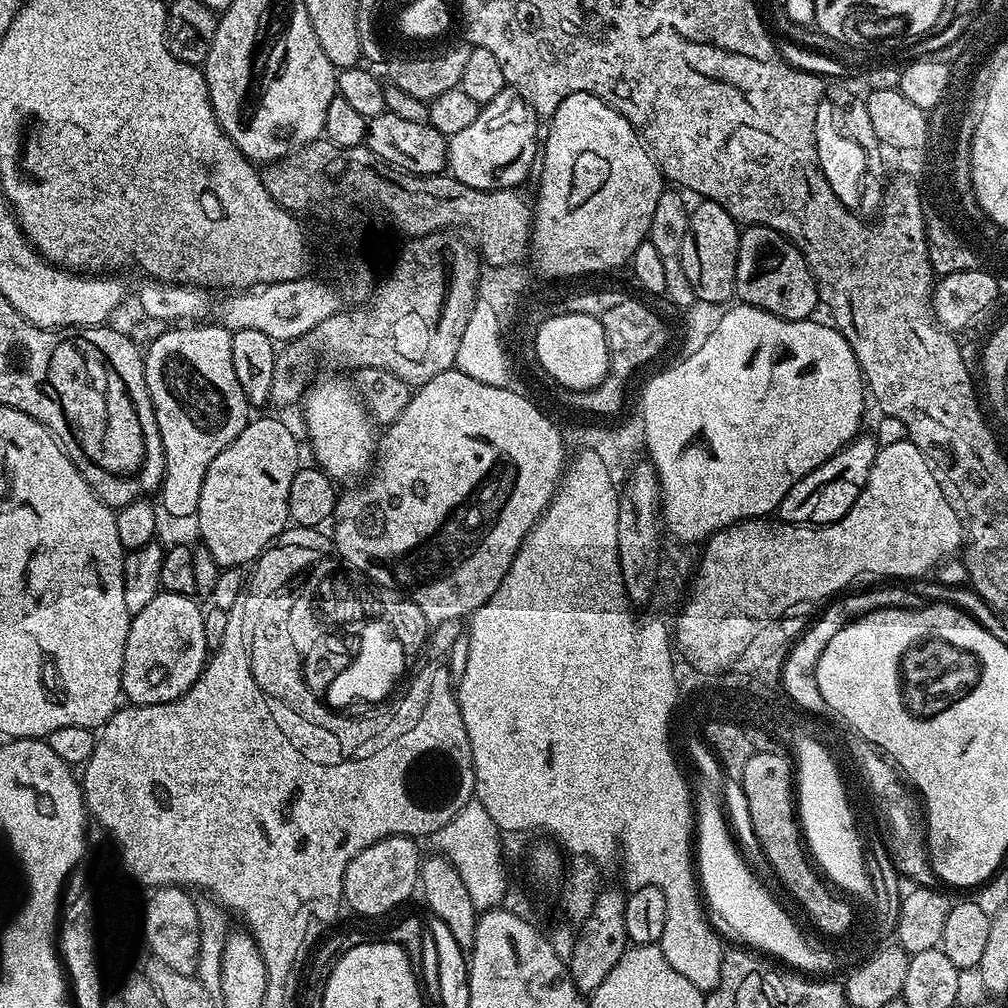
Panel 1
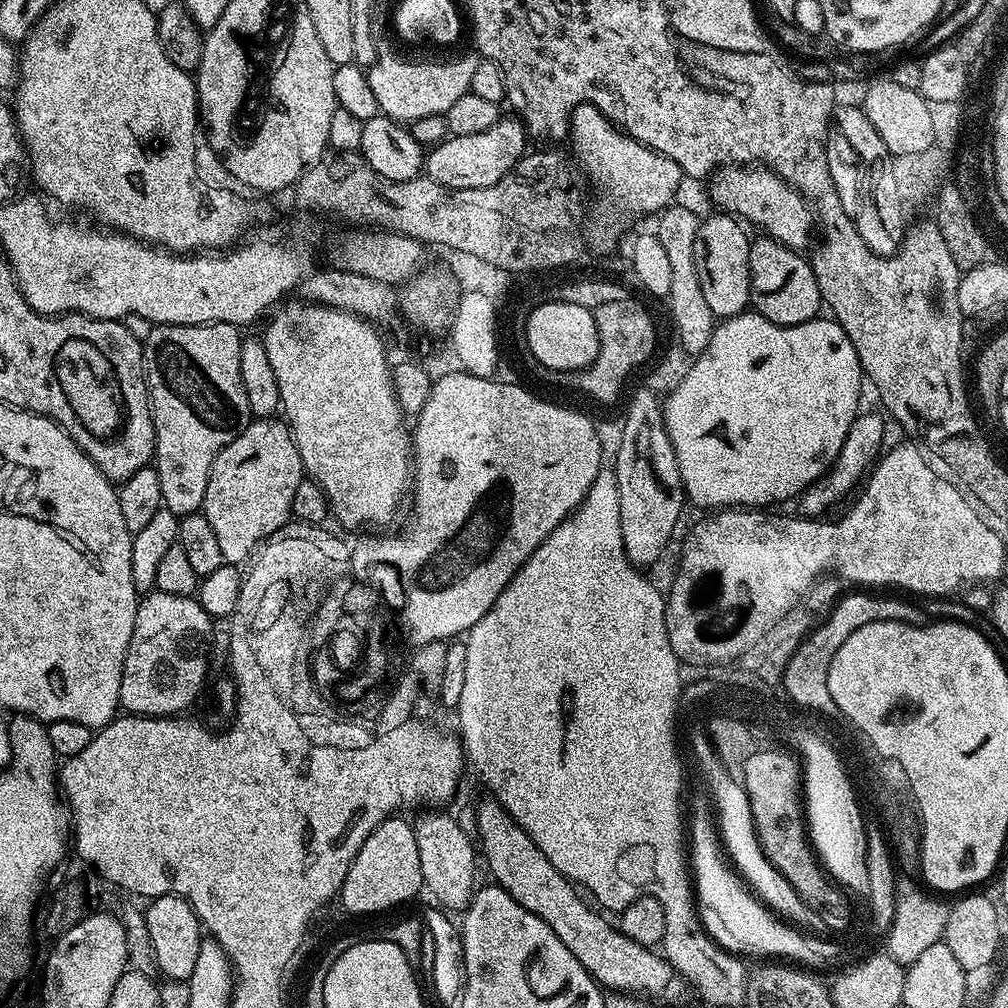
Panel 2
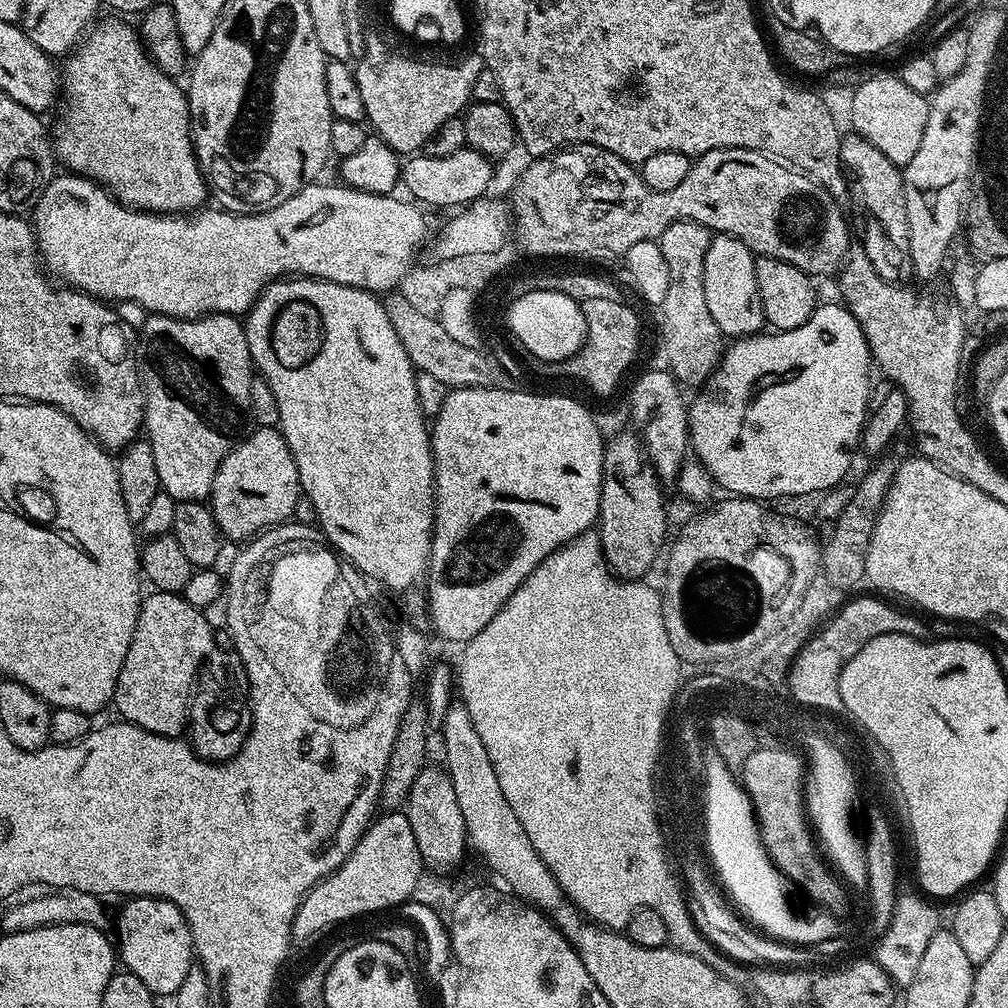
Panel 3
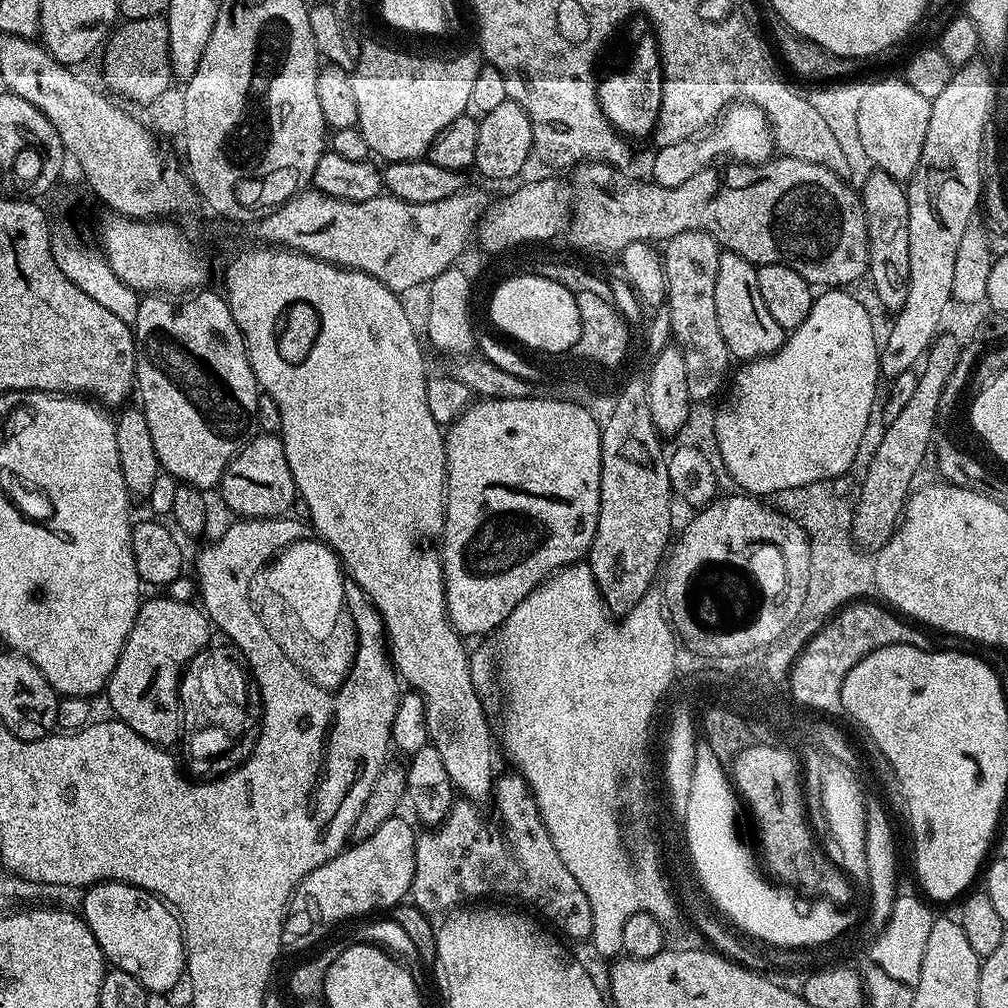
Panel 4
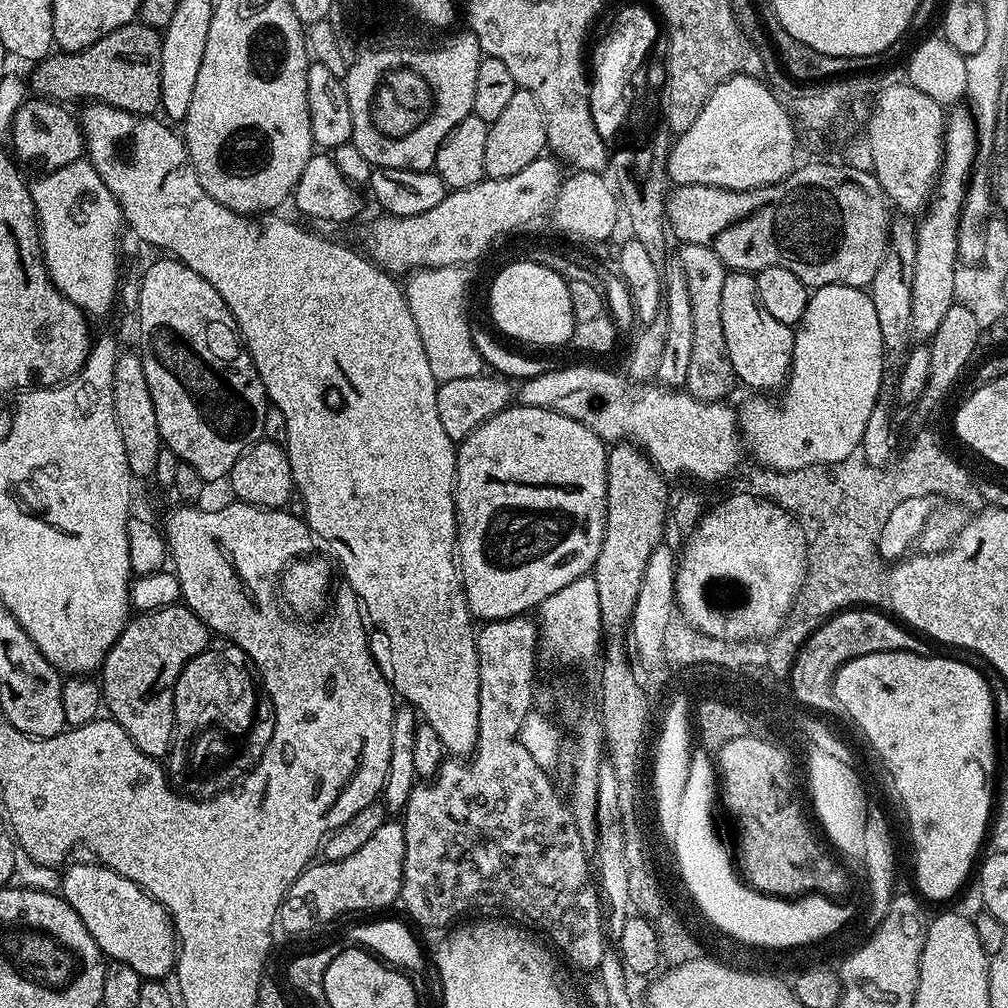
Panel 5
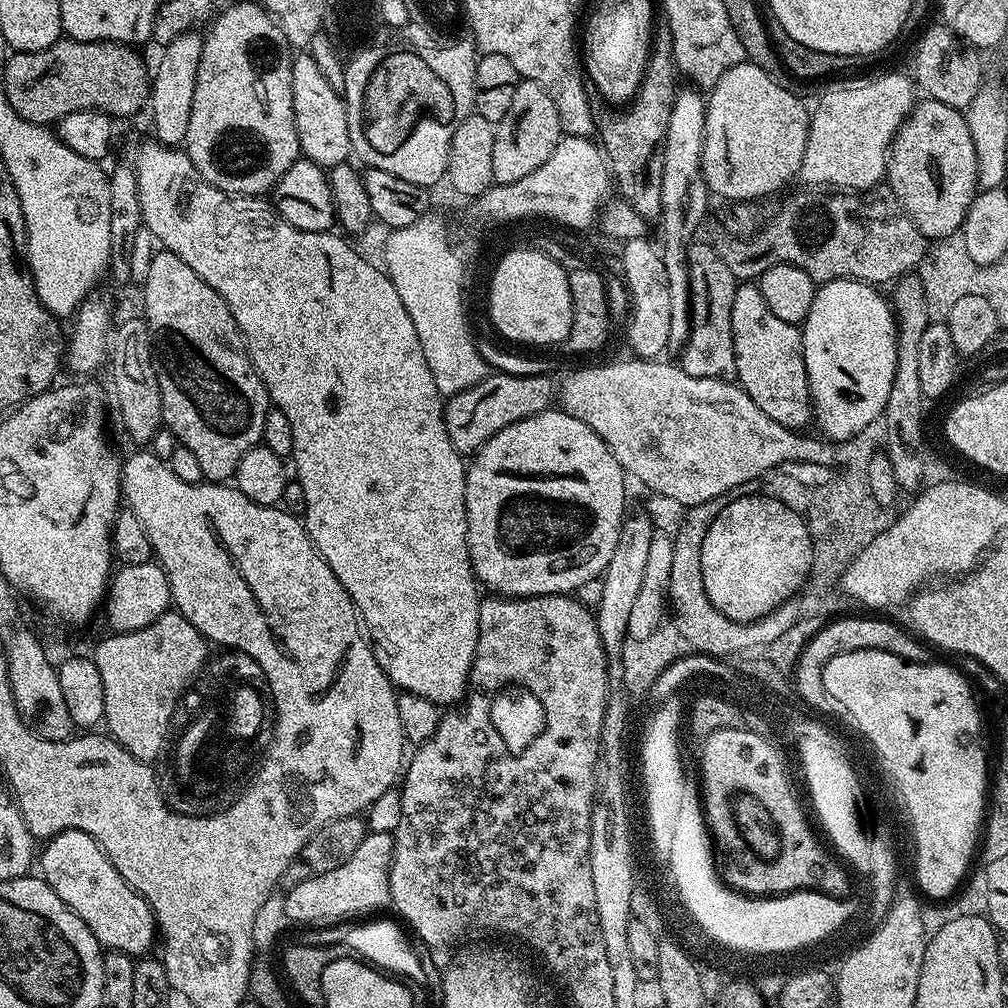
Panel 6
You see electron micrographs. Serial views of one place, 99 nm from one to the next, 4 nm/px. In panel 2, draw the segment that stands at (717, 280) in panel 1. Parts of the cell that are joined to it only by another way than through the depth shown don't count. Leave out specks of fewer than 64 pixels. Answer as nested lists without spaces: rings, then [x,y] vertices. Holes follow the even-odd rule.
[[[715,214],[704,216],[700,221],[700,229],[696,235],[696,253],[694,254],[694,270],[698,270],[698,283],[702,285],[702,295],[706,298],[706,306],[710,306],[713,317],[727,318],[737,316],[749,307],[752,299],[750,290],[750,236],[744,233],[745,225],[735,216]]]

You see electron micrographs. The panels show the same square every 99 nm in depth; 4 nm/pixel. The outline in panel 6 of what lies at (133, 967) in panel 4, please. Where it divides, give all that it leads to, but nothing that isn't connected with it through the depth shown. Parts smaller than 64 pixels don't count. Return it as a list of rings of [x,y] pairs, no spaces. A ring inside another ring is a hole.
[[[67,828],[45,844],[48,845],[38,852],[42,879],[66,906],[70,906],[70,910],[74,910],[74,914],[78,914],[78,918],[82,918],[82,922],[86,922],[86,926],[90,926],[93,941],[105,949],[133,958],[147,957],[152,943],[158,940],[152,907],[124,881],[122,874],[118,874],[98,842],[80,828]]]

